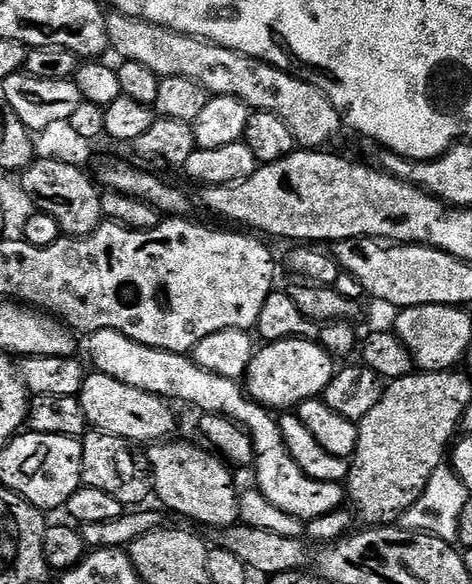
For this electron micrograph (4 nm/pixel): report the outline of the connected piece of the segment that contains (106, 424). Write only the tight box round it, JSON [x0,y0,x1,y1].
[78,373,174,445]

